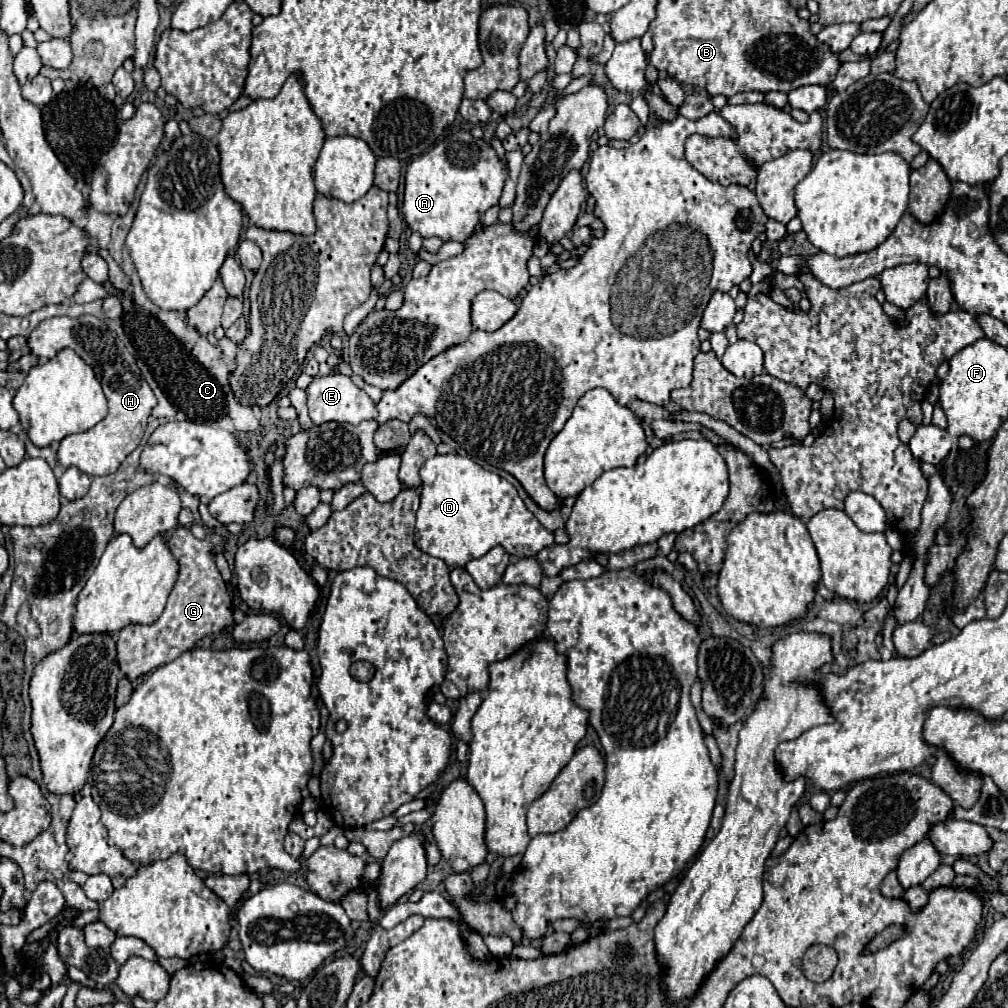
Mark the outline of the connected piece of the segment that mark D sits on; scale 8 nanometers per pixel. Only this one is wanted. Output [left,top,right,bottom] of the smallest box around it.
[414,454,554,568]

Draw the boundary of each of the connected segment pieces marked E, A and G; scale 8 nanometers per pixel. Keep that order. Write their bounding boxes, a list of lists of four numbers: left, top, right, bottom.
[[308,374,378,424],[402,130,506,242],[118,526,234,680]]

